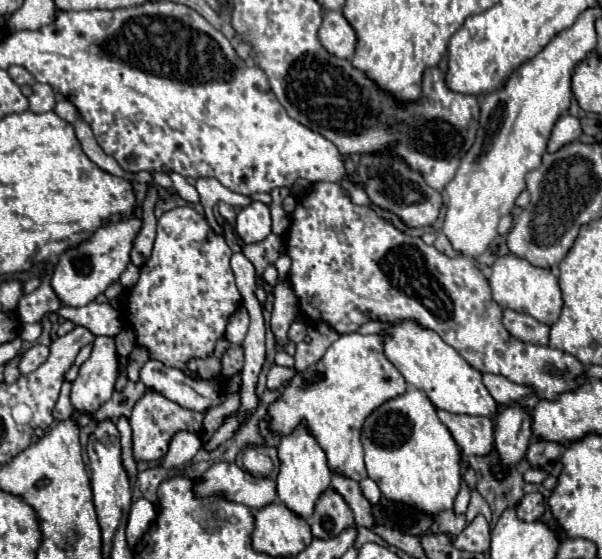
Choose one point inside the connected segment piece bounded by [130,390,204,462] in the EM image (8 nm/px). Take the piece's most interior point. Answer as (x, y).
(154, 420)

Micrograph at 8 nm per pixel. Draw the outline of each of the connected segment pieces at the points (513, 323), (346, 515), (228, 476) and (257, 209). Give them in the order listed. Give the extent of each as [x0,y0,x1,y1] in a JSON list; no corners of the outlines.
[[504,310,550,346],[308,488,354,538],[196,462,276,510],[236,202,270,244]]

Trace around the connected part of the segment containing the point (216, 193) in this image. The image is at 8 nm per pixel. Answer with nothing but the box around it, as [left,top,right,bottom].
[196,178,252,235]

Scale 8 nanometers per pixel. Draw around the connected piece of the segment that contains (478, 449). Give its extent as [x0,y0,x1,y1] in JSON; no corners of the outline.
[438,410,494,456]

